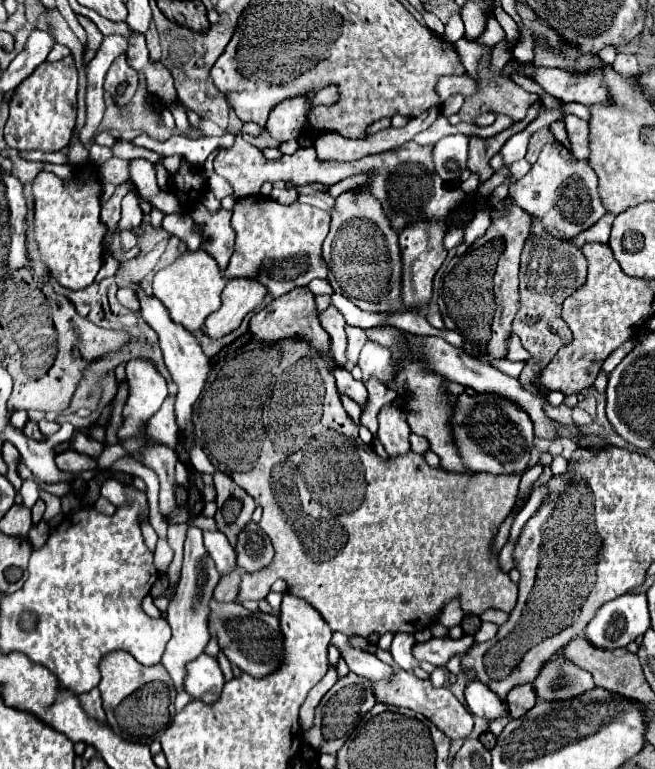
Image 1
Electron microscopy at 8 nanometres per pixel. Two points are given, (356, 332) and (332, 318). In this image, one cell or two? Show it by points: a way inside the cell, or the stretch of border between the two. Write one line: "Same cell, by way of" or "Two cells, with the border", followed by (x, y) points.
Two cells, with the border (345, 368), (345, 350), (347, 345), (347, 335), (345, 332), (345, 326), (347, 325)

